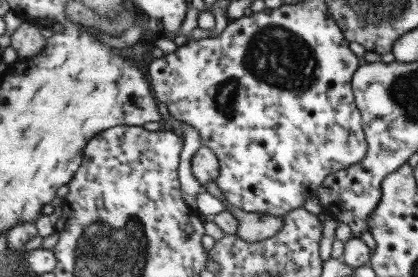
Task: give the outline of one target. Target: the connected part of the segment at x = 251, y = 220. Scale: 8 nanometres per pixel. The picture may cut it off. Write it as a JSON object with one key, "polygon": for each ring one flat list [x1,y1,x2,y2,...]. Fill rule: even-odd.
{"polygon":[[210,181,210,183,202,186,206,192,221,201,227,211,230,211,238,219,240,226,238,226,237,234,244,241,256,243,270,239,284,227,282,217,276,217,276,215,270,215,270,213,250,213,232,205,217,187,216,182]]}

